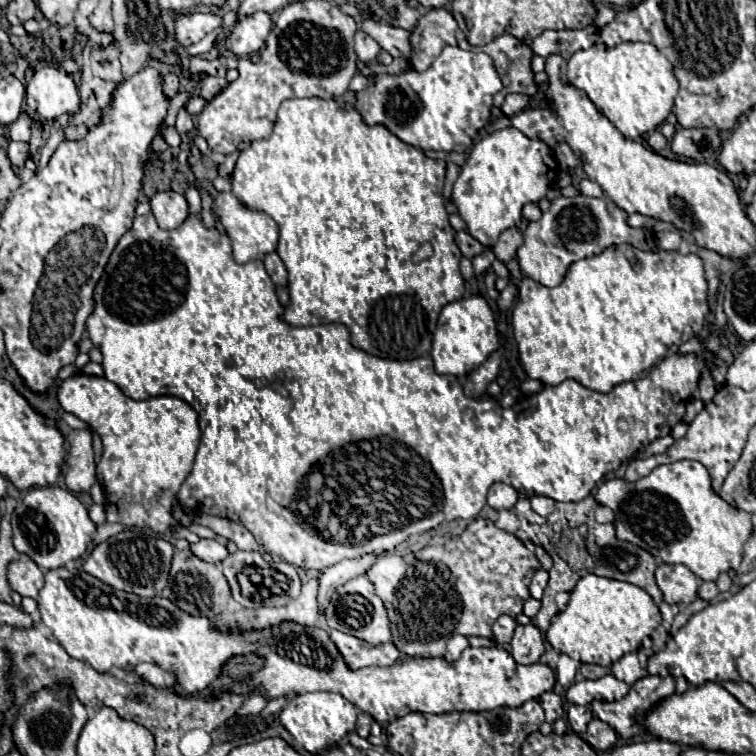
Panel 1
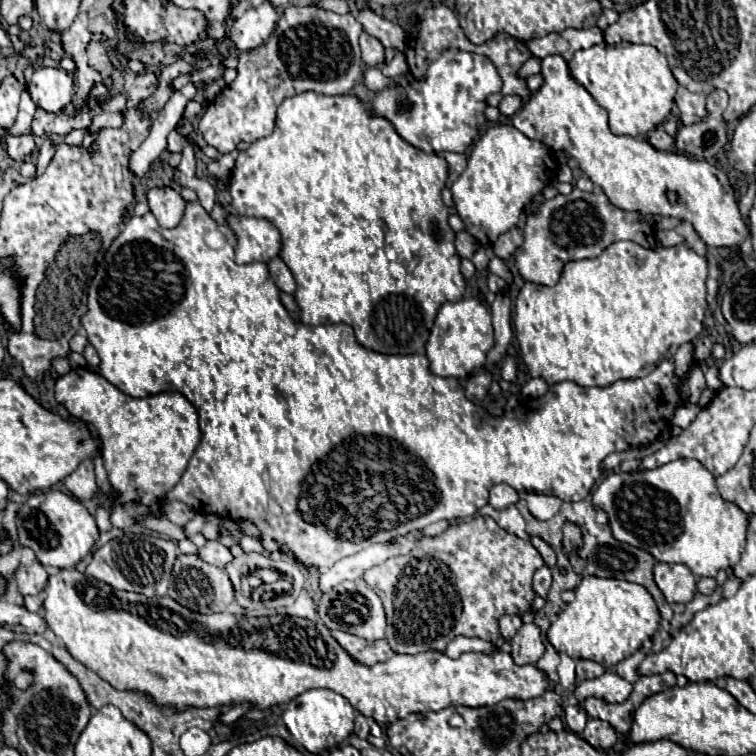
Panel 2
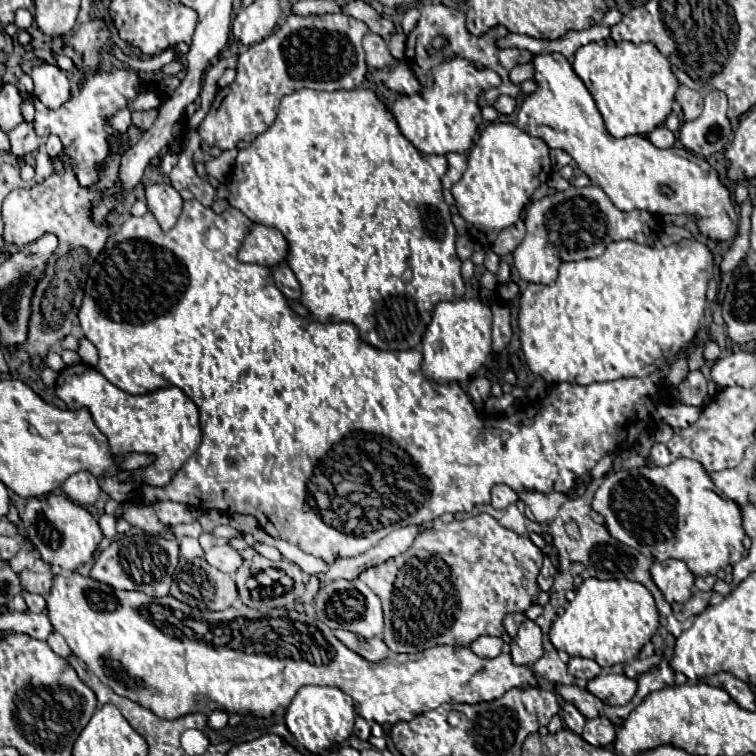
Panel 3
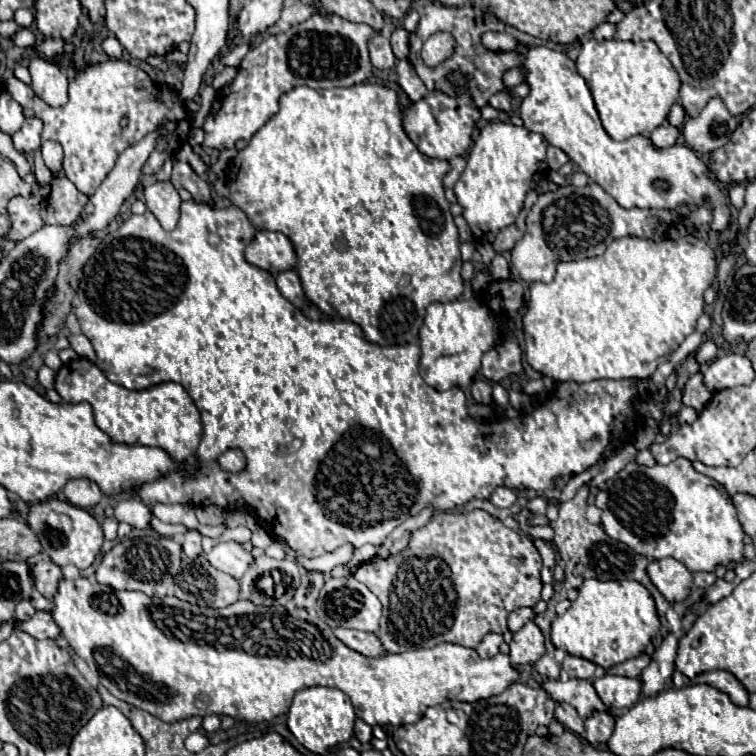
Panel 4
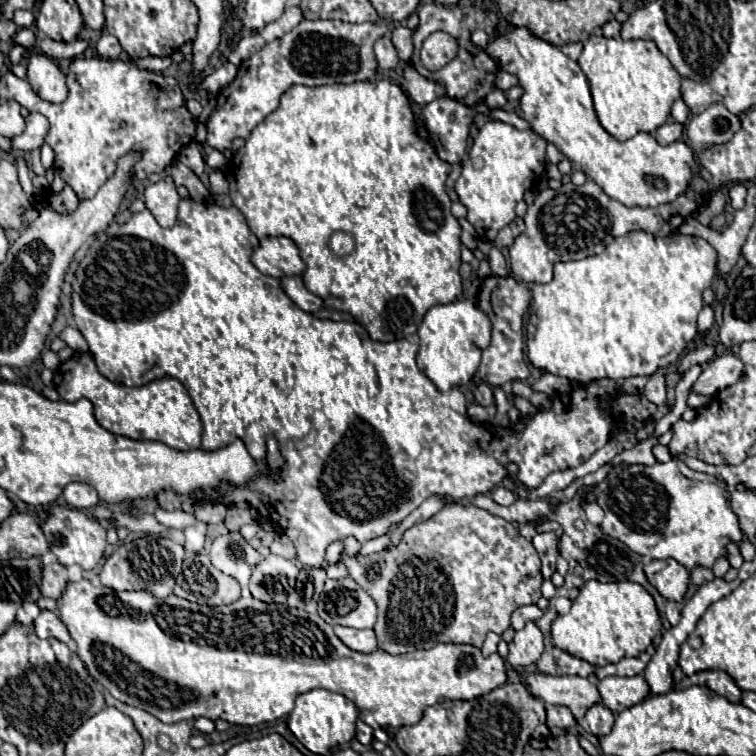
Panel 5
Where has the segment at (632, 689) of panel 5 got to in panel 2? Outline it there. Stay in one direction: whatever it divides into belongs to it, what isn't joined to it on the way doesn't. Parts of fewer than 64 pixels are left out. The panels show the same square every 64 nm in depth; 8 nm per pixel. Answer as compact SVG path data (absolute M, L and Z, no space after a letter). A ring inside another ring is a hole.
M604 672L600 678L584 680L574 690L574 694L576 694L578 700L594 696L594 698L600 698L600 700L610 702L610 704L626 702L628 696L630 696L630 692L632 692L632 684L628 680L624 680L624 678L620 678L614 672Z

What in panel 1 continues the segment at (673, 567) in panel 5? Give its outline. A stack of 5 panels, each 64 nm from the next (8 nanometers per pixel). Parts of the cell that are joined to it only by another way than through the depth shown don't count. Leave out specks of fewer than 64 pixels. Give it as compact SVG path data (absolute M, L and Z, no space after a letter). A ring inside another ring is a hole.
M660 564L656 568L656 582L668 604L690 604L698 598L700 580L682 564Z

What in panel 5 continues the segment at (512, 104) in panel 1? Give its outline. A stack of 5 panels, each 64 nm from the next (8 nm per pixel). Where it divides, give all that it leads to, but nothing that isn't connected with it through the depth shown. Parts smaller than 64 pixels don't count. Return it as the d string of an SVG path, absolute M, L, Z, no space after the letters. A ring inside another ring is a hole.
M494 88L494 90L484 98L484 102L488 104L490 110L492 110L492 108L504 108L504 104L506 104L506 96L504 96L502 90Z

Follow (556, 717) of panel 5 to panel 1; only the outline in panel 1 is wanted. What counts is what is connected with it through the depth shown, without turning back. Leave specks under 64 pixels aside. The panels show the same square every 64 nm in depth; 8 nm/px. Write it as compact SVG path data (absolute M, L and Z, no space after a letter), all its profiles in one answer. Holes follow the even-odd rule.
M572 704L568 708L568 726L576 732L576 734L584 734L584 728L588 726L588 722L592 720L592 712L588 706L576 706Z

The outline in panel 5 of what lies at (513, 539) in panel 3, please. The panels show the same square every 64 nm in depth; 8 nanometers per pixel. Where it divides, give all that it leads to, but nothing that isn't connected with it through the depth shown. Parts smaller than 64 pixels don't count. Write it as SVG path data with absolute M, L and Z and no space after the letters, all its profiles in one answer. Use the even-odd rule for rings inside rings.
M448 502L438 514L434 514L432 518L428 518L426 522L414 524L410 526L404 534L398 546L388 546L380 552L368 554L368 556L348 556L342 560L344 566L348 568L348 576L360 584L376 602L378 606L378 618L374 624L374 632L378 638L378 648L386 650L388 654L406 654L412 652L412 648L432 648L440 642L454 642L454 644L472 644L476 648L480 648L484 644L484 638L488 632L496 632L502 634L508 626L510 626L510 614L524 606L524 604L536 604L540 600L540 586L542 586L542 574L540 574L540 558L536 556L536 550L532 546L530 540L526 540L524 536L520 536L520 532L506 522L500 516L494 516L474 504L462 504L462 502Z

